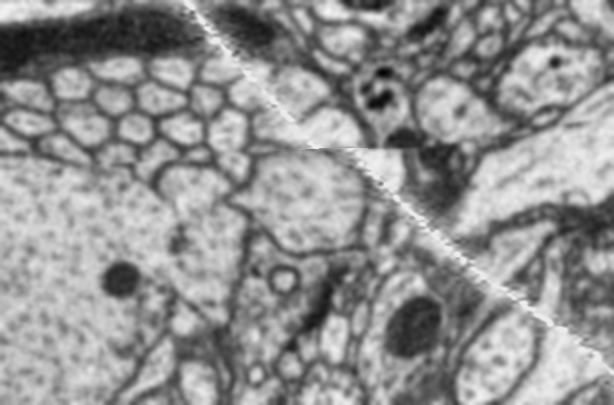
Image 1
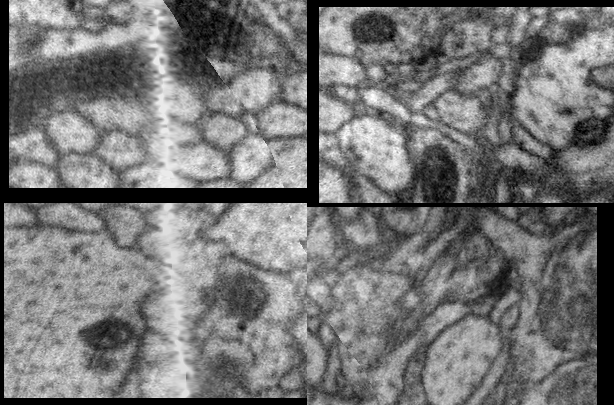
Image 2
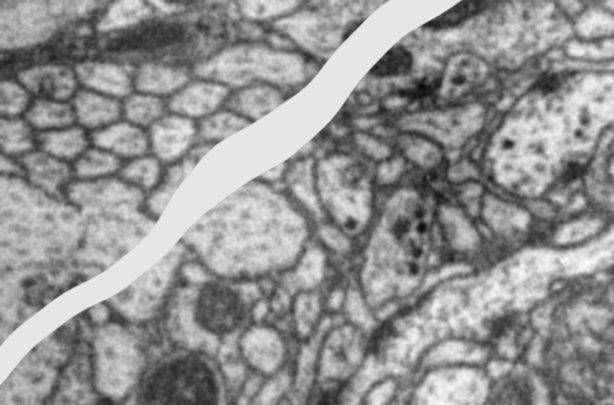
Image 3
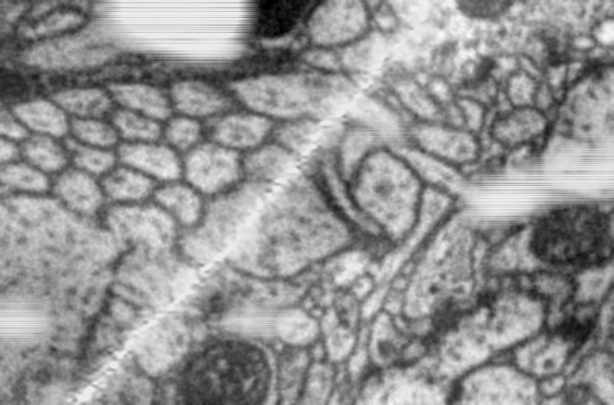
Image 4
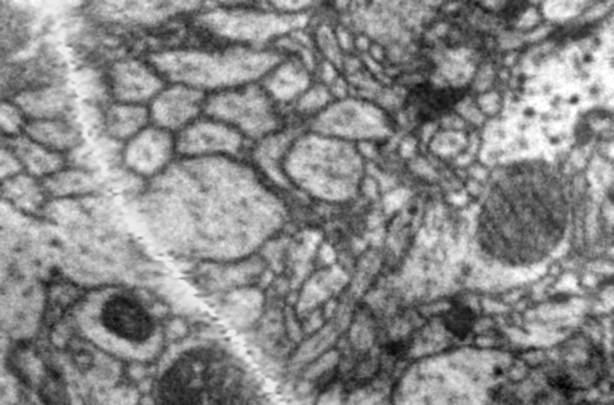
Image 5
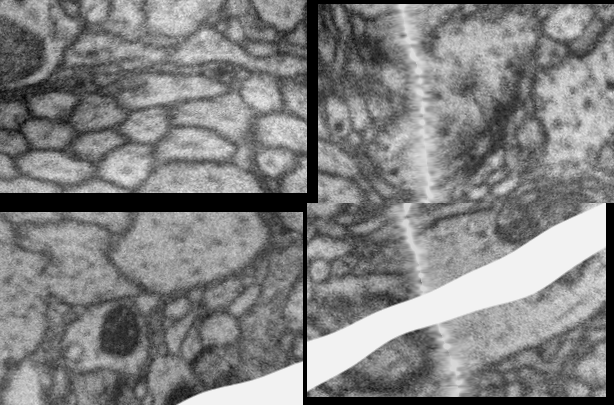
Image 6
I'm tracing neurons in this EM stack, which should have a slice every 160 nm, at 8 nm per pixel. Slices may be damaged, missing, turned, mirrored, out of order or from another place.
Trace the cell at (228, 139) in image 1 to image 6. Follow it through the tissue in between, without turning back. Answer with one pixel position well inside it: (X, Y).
(129, 165)

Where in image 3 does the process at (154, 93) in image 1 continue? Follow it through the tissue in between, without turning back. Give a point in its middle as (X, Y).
(94, 111)

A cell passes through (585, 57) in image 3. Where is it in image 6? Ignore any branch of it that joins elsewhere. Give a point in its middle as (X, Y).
(567, 23)

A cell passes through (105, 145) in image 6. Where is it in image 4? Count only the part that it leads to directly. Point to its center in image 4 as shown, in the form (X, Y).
(182, 132)

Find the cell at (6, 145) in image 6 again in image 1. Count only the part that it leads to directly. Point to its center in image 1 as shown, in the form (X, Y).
(115, 100)

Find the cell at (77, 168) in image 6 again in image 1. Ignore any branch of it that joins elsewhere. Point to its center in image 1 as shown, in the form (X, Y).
(187, 129)

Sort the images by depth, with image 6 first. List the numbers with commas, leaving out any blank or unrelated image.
6, 5, 4, 3, 2, 1

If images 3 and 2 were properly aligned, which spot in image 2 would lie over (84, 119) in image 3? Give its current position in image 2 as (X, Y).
(139, 157)

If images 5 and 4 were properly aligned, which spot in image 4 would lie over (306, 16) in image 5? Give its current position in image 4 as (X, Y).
(349, 45)

